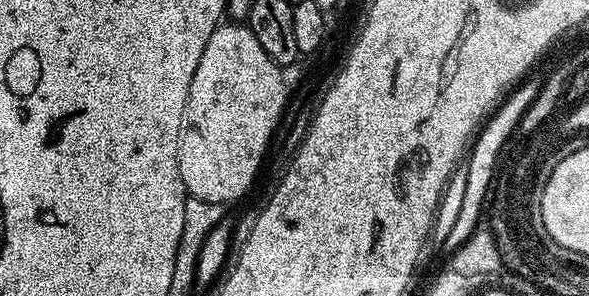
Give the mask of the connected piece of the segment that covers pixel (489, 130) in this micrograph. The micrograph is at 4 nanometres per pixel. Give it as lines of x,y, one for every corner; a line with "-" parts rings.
535,74
525,77
506,97
505,100
496,108
495,112
487,119
483,128
479,131
479,134
473,141
467,162
467,182
464,188
464,194
462,196
462,204
460,206
460,212
458,212
458,218
454,222
454,227
446,240
442,244
442,248
445,251
453,252
459,249
460,246
467,242
472,235
473,222
477,218
477,210
479,204
483,198
483,192
485,186
488,185
488,177
491,173
494,160
500,157
500,152
517,127
525,111
530,107
531,102
537,98
543,84
543,77

